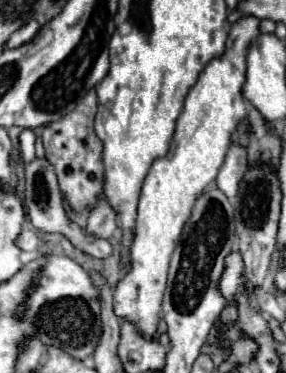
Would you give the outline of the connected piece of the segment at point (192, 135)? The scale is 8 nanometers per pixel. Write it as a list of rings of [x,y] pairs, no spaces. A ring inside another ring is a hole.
[[[246,16],[246,18],[238,20],[236,24],[232,24],[224,54],[214,58],[202,70],[198,82],[190,88],[190,92],[184,100],[184,110],[178,116],[176,132],[174,132],[168,154],[164,158],[158,158],[144,178],[142,194],[140,194],[140,202],[138,202],[136,234],[134,234],[134,242],[132,242],[132,250],[130,250],[132,266],[122,276],[118,286],[114,288],[114,312],[118,318],[134,322],[146,338],[152,338],[152,334],[156,332],[158,320],[160,320],[160,304],[162,304],[162,294],[166,288],[168,262],[170,262],[170,256],[174,250],[174,242],[180,236],[180,230],[186,224],[198,194],[202,194],[204,188],[216,180],[218,170],[226,158],[226,150],[232,144],[232,132],[236,132],[238,122],[242,122],[246,118],[246,100],[242,98],[242,84],[246,80],[246,54],[248,54],[250,42],[258,34],[260,34],[260,20],[254,16]]]

